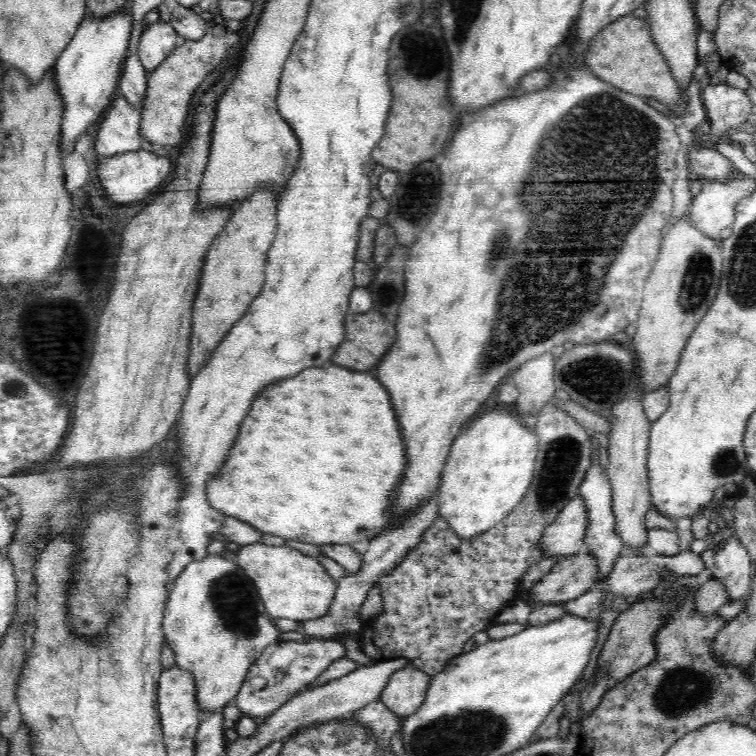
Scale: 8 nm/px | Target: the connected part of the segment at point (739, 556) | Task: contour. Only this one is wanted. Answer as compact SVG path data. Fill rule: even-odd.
M738 537L730 538L720 548L708 550L706 554L702 554L702 558L714 562L714 564L703 564L703 568L710 570L711 578L724 585L727 600L735 602L749 595L750 574L755 566Z

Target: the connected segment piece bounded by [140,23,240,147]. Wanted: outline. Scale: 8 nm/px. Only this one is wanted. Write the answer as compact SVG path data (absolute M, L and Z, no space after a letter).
M209 24L200 39L188 39L178 45L169 55L148 74L145 98L141 102L142 116L140 136L150 143L175 147L184 140L184 124L188 118L190 102L198 86L207 74L222 64L230 48L240 42L236 32L228 32L226 26Z

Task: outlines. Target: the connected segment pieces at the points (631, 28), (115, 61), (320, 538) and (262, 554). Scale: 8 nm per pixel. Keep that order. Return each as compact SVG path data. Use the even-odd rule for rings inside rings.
M622 15L621 18L614 19L602 27L590 40L592 42L588 42L586 46L586 64L592 70L592 74L602 78L604 82L622 88L624 92L646 98L651 103L656 99L671 101L678 98L676 78L672 76L668 63L652 40L648 22L634 15Z
M129 3L114 9L111 13L96 15L87 13L76 28L68 46L61 51L54 64L55 78L60 78L64 86L64 114L62 120L62 151L64 156L70 151L78 138L90 130L92 124L100 120L104 110L112 101L117 82L120 80L120 68L129 45L132 32L132 17Z
M330 366L330 368L306 368L302 370L298 376L294 378L288 378L288 380L280 380L278 384L274 384L276 379L272 383L268 383L262 392L262 396L256 398L256 402L252 404L252 410L248 414L248 418L242 422L240 426L240 434L238 434L238 440L230 452L230 458L224 460L224 466L217 468L217 471L211 476L209 481L205 482L205 496L208 497L208 504L213 509L219 510L225 515L230 517L236 517L241 521L247 522L250 526L257 528L261 533L273 534L274 536L281 536L285 540L298 540L298 542L306 542L306 544L348 544L348 542L356 542L357 546L367 545L368 540L377 534L376 526L381 526L380 522L384 522L384 502L388 502L388 490L392 490L392 482L396 482L396 478L400 478L400 466L404 466L404 446L400 446L400 430L396 430L396 416L392 414L392 402L388 398L388 392L384 390L384 386L380 386L380 382L372 376L372 374L366 374L366 372L350 372L346 368L340 368L340 366Z
M254 542L244 544L236 553L235 560L252 587L257 589L270 617L289 618L297 622L314 621L329 611L337 583L326 573L318 558L304 555L287 545Z

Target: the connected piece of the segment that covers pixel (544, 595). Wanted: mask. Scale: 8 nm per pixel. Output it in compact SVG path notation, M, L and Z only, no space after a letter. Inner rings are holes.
M583 551L576 555L566 556L558 561L550 573L534 583L530 589L531 598L526 600L526 603L535 608L544 604L574 600L597 584L596 572L598 572L597 562L589 556L588 552Z

